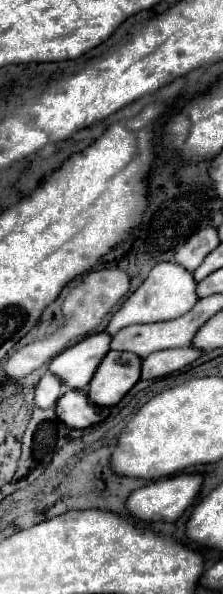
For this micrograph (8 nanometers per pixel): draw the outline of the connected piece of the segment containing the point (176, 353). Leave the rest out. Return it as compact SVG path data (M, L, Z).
M193 346L167 348L167 350L159 350L155 354L149 354L141 364L141 378L149 380L149 378L167 376L167 374L177 372L183 366L195 362L201 354L203 354L203 350L193 348Z

